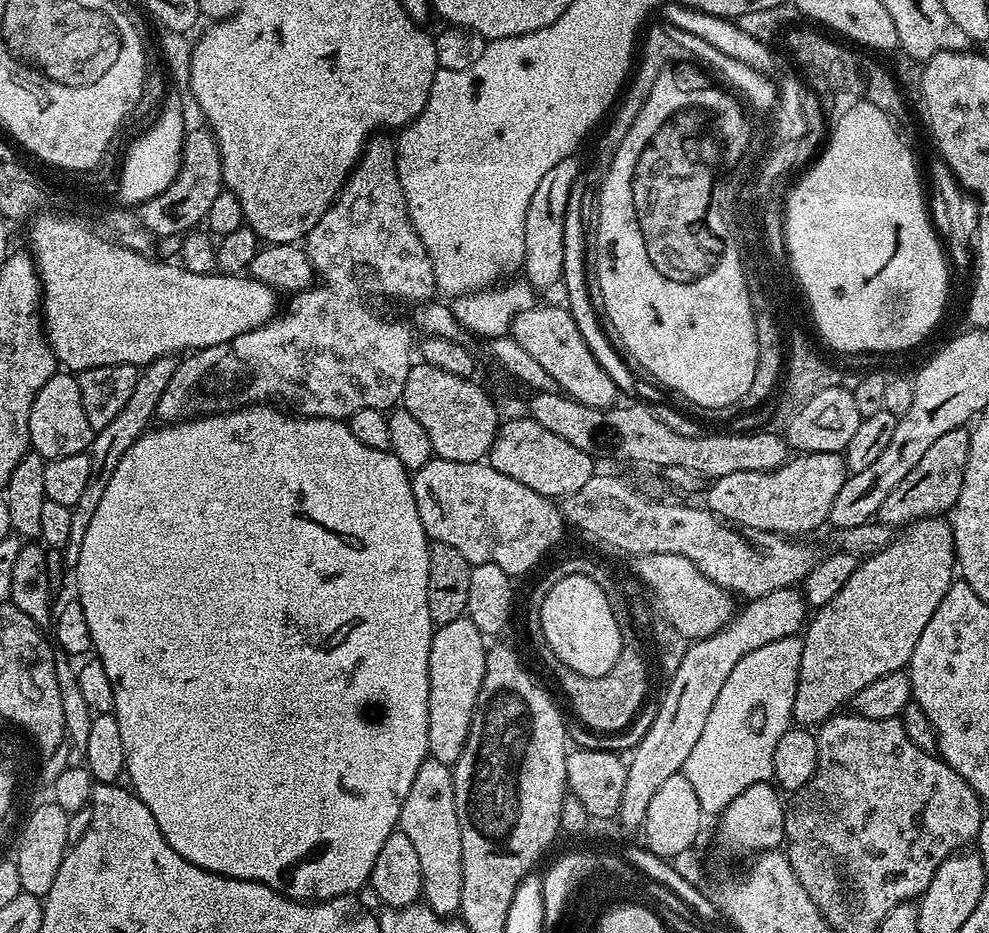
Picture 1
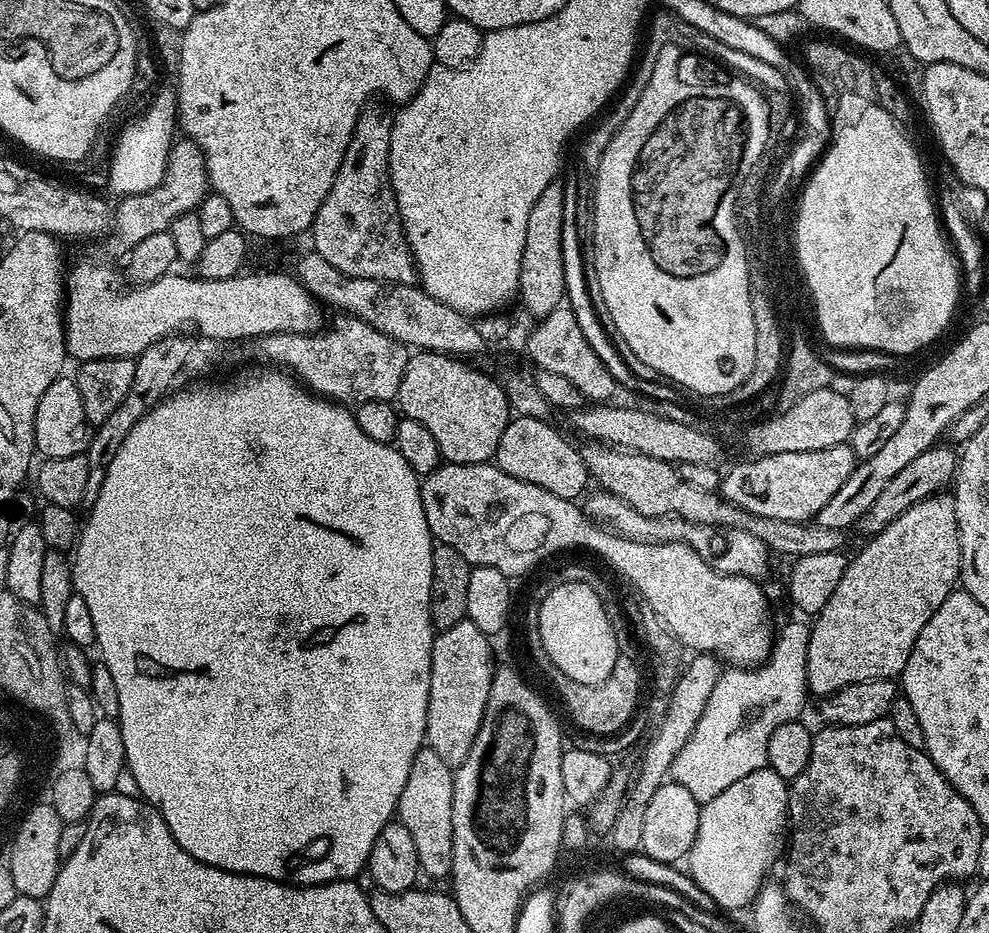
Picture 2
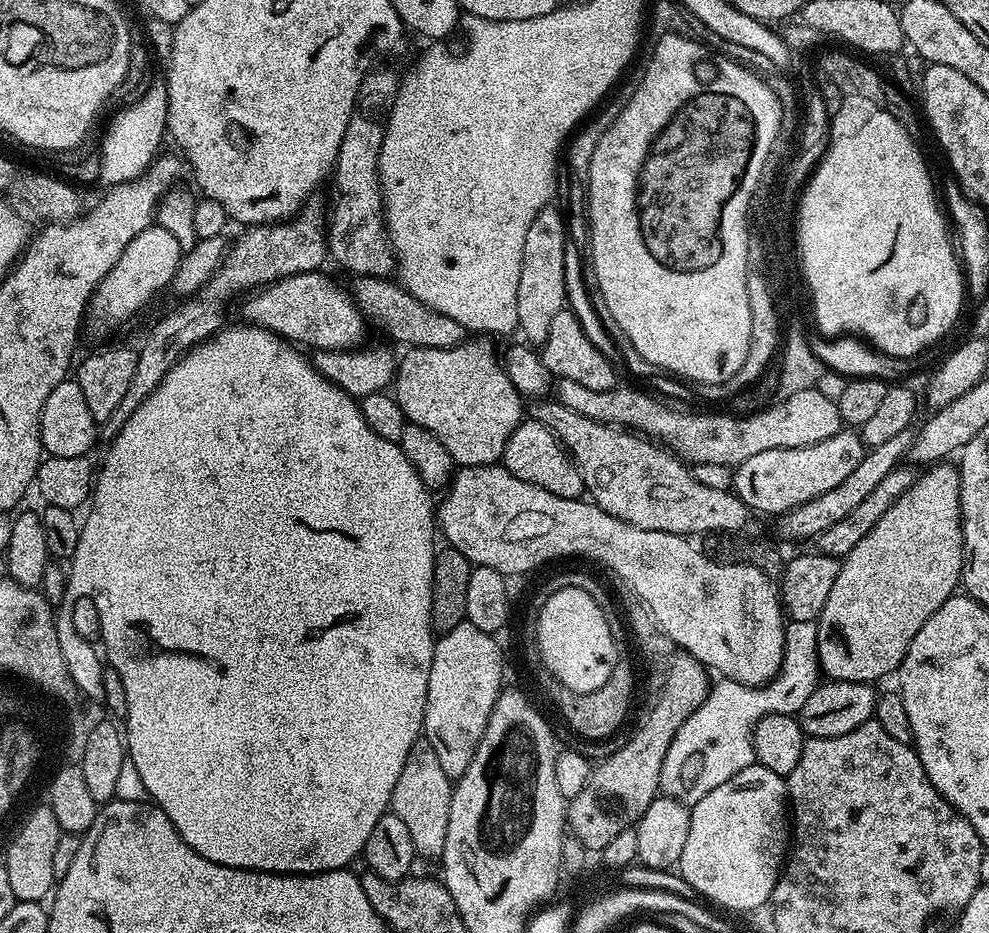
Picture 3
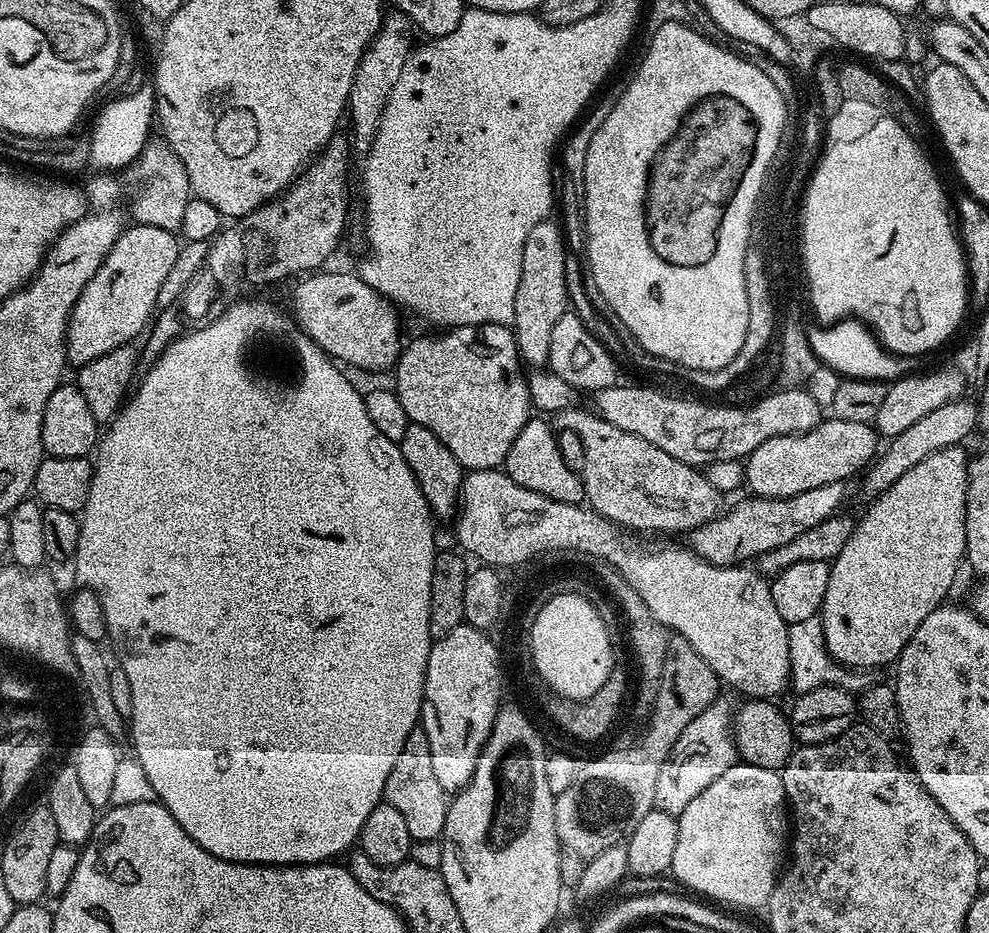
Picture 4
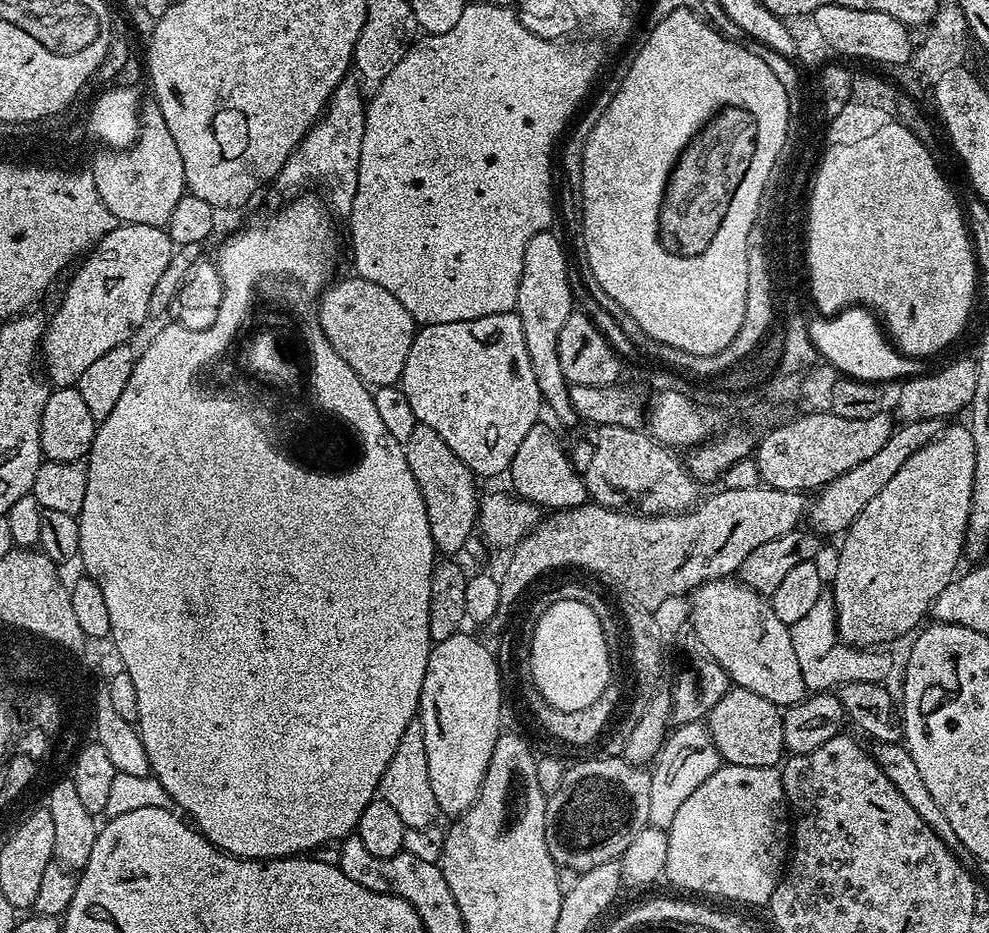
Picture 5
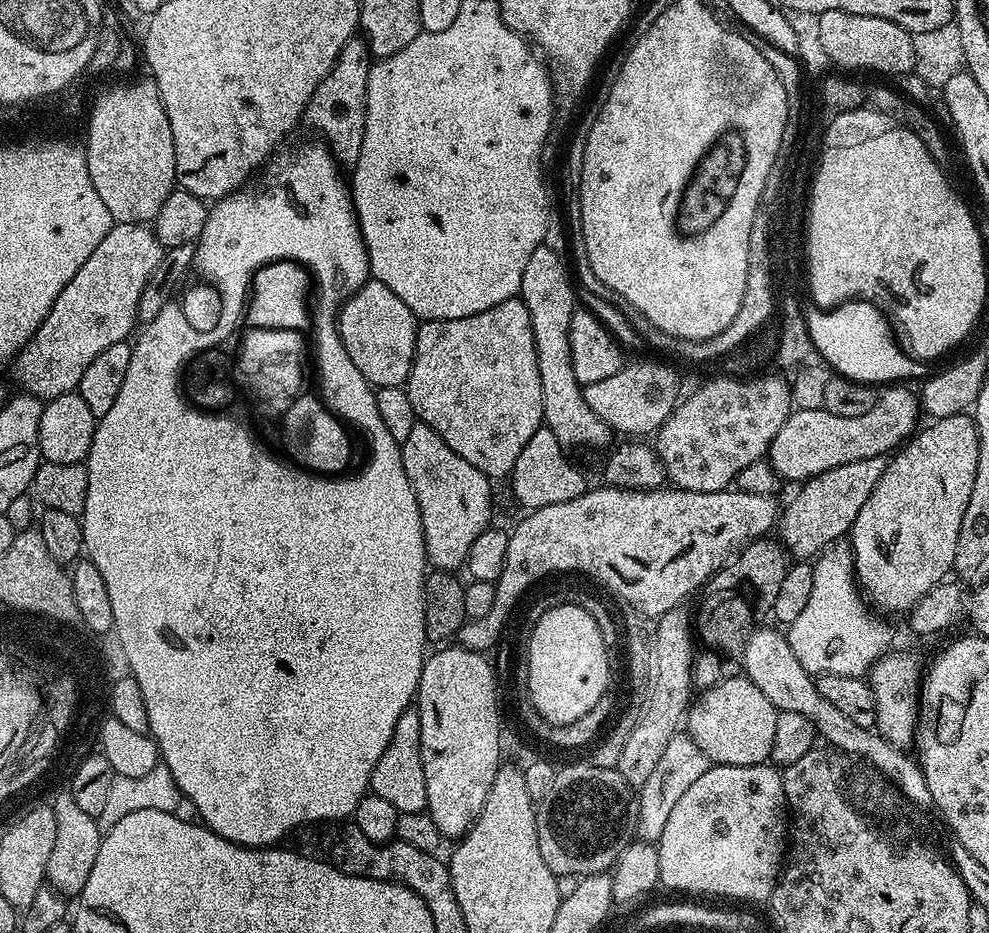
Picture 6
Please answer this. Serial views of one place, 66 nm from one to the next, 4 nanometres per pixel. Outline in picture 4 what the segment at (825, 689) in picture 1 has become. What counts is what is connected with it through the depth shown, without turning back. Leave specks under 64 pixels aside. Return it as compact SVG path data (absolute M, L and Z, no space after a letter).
M957 446L938 450L938 454L930 454L930 458L922 458L914 470L906 470L894 486L890 486L883 494L875 497L871 501L868 513L858 520L853 533L842 550L837 554L835 560L831 561L830 582L826 585L826 598L820 607L818 617L822 630L824 631L824 641L828 647L828 653L837 664L849 670L869 670L868 668L880 668L883 664L891 665L899 660L900 652L910 642L914 630L929 617L934 609L941 607L947 599L946 594L952 588L952 583L956 580L956 575L960 572L960 564L966 560L966 506L968 505L968 462L969 453L964 453L963 447Z

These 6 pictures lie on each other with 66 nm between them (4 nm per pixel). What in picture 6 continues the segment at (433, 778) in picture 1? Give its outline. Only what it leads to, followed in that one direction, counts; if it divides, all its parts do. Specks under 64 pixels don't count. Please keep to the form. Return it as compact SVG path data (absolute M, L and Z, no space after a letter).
M409 706L398 718L398 726L394 726L394 734L390 734L390 746L382 750L382 758L378 758L378 766L372 771L370 792L390 802L401 814L414 815L427 809L426 770L422 770L422 722L415 707Z

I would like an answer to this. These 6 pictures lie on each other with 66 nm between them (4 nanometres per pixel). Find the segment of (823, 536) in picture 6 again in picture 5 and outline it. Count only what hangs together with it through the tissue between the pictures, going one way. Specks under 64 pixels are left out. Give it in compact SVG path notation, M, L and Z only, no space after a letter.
M939 420L901 423L893 431L892 436L886 442L886 446L882 446L882 450L878 450L878 454L866 458L866 462L854 466L854 470L834 477L831 482L819 489L817 496L820 497L813 504L811 501L806 512L807 519L809 521L812 519L811 527L825 537L827 537L826 535L832 536L835 532L837 534L847 532L848 527L858 518L858 514L862 514L862 510L866 510L867 504L882 491L882 486L886 486L886 482L890 482L890 478L894 478L894 474L898 474L902 462L906 462L906 458L910 458L910 454L914 454L922 446L929 444L935 436L940 435L941 431L942 424Z

